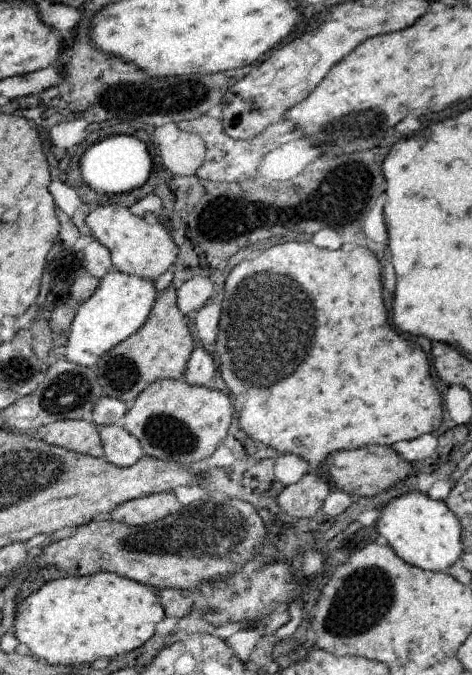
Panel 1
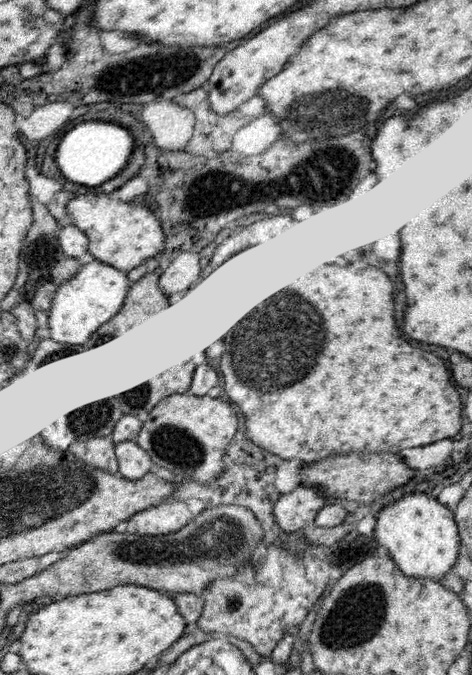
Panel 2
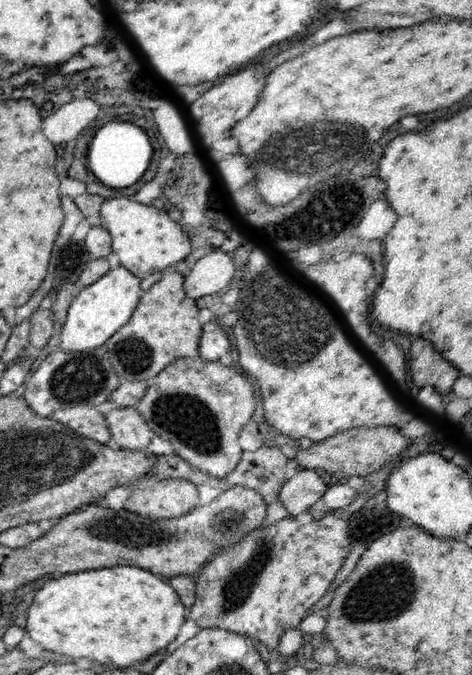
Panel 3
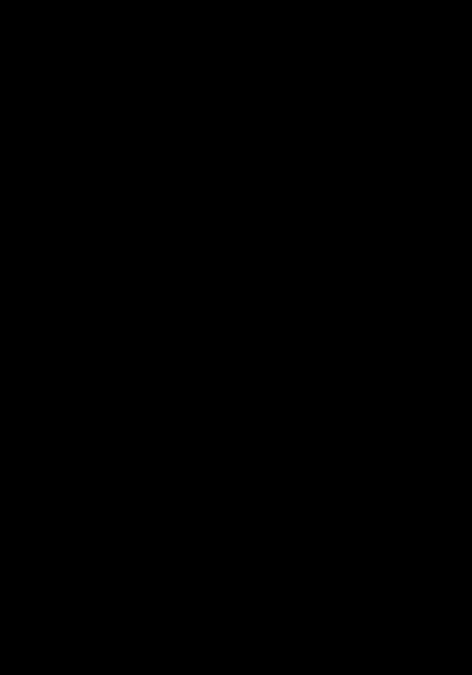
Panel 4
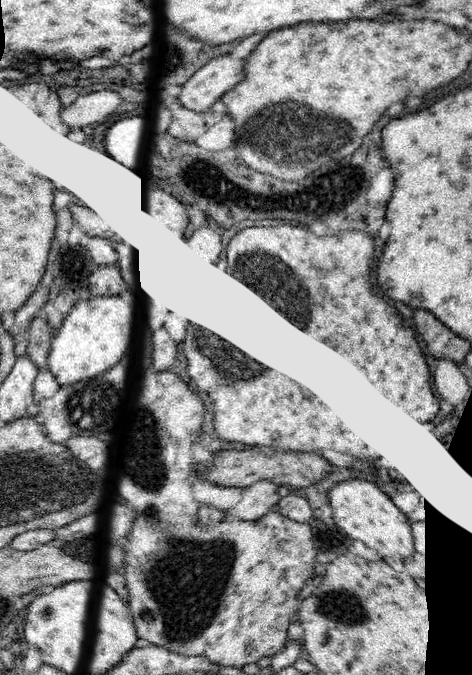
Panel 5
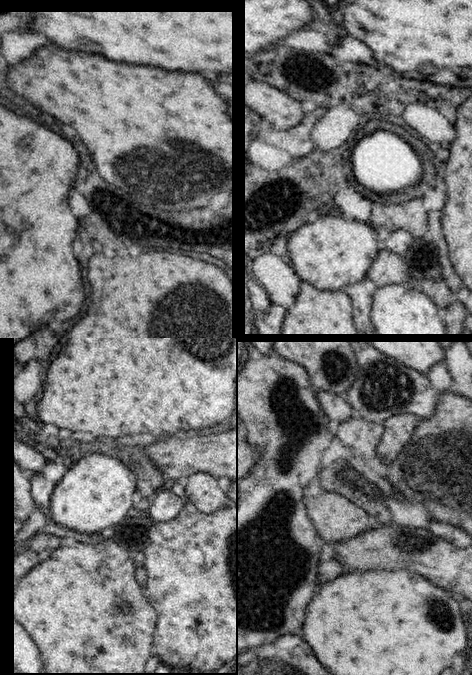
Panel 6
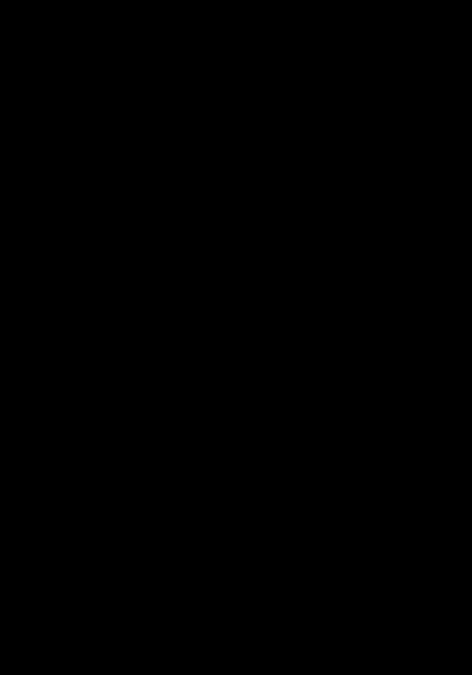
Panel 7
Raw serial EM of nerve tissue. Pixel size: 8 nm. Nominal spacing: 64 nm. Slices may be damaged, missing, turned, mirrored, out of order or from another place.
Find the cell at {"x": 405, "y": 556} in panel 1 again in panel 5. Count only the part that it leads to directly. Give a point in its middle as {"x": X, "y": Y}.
{"x": 364, "y": 512}

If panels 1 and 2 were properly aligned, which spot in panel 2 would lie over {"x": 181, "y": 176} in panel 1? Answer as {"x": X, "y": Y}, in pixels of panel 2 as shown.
{"x": 174, "y": 156}

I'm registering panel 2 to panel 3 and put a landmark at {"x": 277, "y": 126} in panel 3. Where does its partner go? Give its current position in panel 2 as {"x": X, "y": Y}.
{"x": 287, "y": 93}

